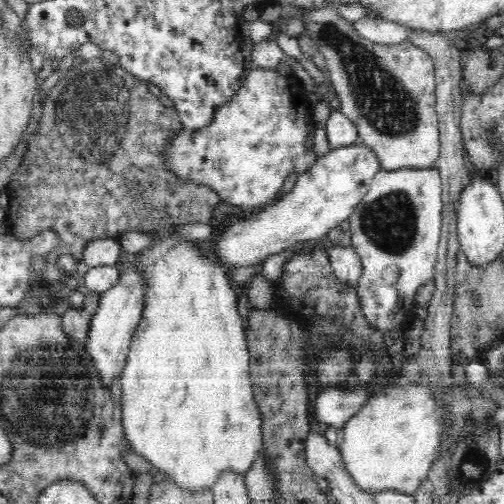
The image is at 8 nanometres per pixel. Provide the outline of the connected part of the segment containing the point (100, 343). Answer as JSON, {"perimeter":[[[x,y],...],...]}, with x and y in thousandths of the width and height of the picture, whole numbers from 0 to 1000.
{"perimeter":[[[250,534],[222,573],[198,583],[194,611],[179,635],[167,692],[198,740],[202,764],[218,762],[254,722],[256,690],[286,619],[286,567],[288,560],[270,534]]]}

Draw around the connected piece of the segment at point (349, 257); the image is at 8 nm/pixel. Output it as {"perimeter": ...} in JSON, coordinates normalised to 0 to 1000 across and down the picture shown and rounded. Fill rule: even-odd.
{"perimeter":[[[671,486],[647,496],[647,500],[655,510],[659,538],[667,544],[671,556],[702,571],[720,540],[718,520],[710,504],[696,488],[675,490]]]}

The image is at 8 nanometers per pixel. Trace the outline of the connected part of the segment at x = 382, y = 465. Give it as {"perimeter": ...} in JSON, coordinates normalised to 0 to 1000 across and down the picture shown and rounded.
{"perimeter":[[[810,758],[740,776],[714,817],[673,853],[677,907],[690,940],[722,976],[742,982],[748,974],[786,972],[821,982],[861,917],[879,907],[873,798],[857,790],[849,768],[837,758]]]}

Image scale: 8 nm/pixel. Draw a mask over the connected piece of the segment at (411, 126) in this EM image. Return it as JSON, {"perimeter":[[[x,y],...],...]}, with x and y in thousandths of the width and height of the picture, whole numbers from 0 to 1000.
{"perimeter":[[[651,4],[651,12],[639,12],[635,20],[599,16],[595,24],[609,69],[631,87],[633,101],[647,117],[651,139],[645,147],[673,194],[679,226],[706,248],[712,280],[744,300],[756,335],[794,337],[804,331],[863,329],[875,282],[863,212],[863,131],[847,101],[812,79],[794,85],[734,83],[706,65],[700,48],[671,28],[657,4]]]}

